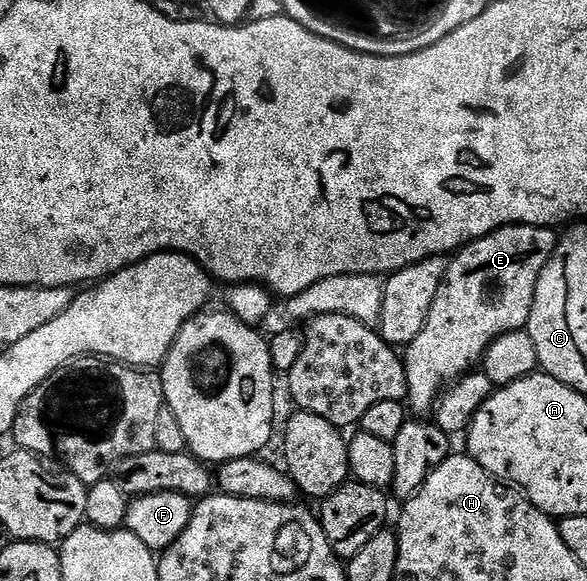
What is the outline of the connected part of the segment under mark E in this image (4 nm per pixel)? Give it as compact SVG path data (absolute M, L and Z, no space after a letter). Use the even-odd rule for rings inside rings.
M532 225L501 227L498 231L488 233L488 237L472 241L447 262L444 281L436 293L436 301L432 301L428 321L424 329L420 329L420 337L416 337L416 341L412 341L404 351L404 362L408 373L408 393L405 402L413 414L414 411L418 414L415 416L429 416L442 392L451 383L455 383L464 375L469 375L481 364L492 341L496 341L504 333L521 331L525 328L532 313L532 301L536 285L540 281L540 273L544 265L548 265L559 238L559 232L553 227Z

